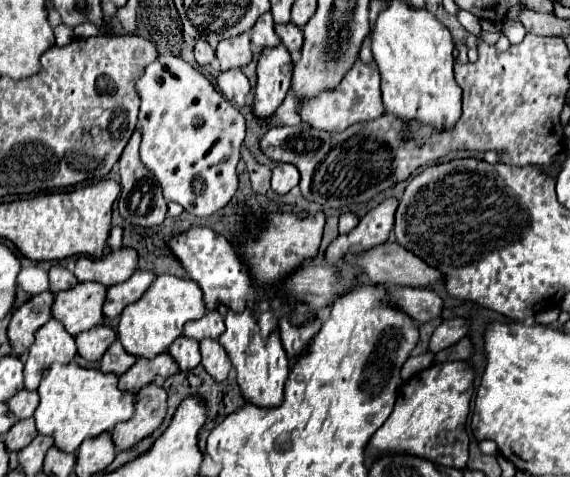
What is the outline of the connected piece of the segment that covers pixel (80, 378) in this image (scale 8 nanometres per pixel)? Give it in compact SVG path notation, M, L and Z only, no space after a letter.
M52 363L42 375L38 393L40 405L34 413L38 433L52 435L56 445L66 453L78 451L82 441L88 437L112 431L116 423L130 419L136 411L136 393L124 393L118 389L116 373L102 373L100 369L86 369L76 363Z

